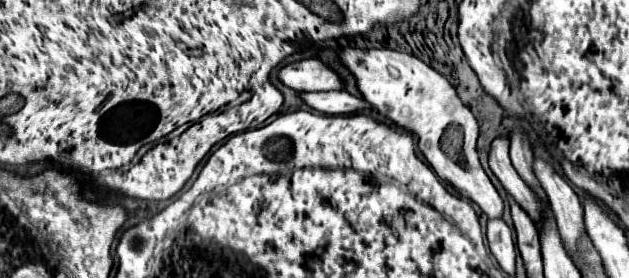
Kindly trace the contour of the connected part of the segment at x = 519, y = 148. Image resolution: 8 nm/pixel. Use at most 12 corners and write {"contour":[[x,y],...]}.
{"contour":[[511,136],[511,162],[519,176],[547,200],[541,182],[533,174],[533,152],[529,140]]}

